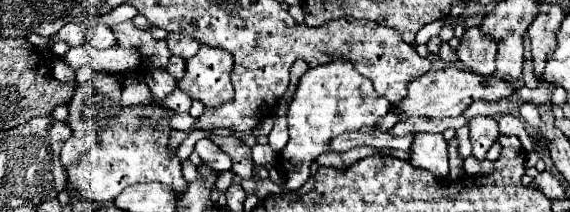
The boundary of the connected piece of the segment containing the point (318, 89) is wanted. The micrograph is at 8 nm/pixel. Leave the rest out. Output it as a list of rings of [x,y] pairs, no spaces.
[[[338,57],[334,59],[332,63],[326,63],[326,65],[318,65],[314,69],[308,69],[298,85],[296,85],[296,93],[294,93],[294,99],[290,103],[290,109],[288,109],[288,127],[290,127],[290,141],[288,145],[284,147],[284,151],[280,153],[280,165],[286,173],[286,181],[284,187],[289,190],[300,189],[308,177],[310,177],[310,163],[322,155],[322,153],[328,153],[330,151],[330,139],[346,133],[346,131],[364,131],[364,133],[370,133],[374,131],[374,123],[384,117],[388,111],[390,111],[390,101],[380,97],[374,89],[372,89],[372,83],[362,77],[354,67],[352,63],[346,59],[346,57]]]

